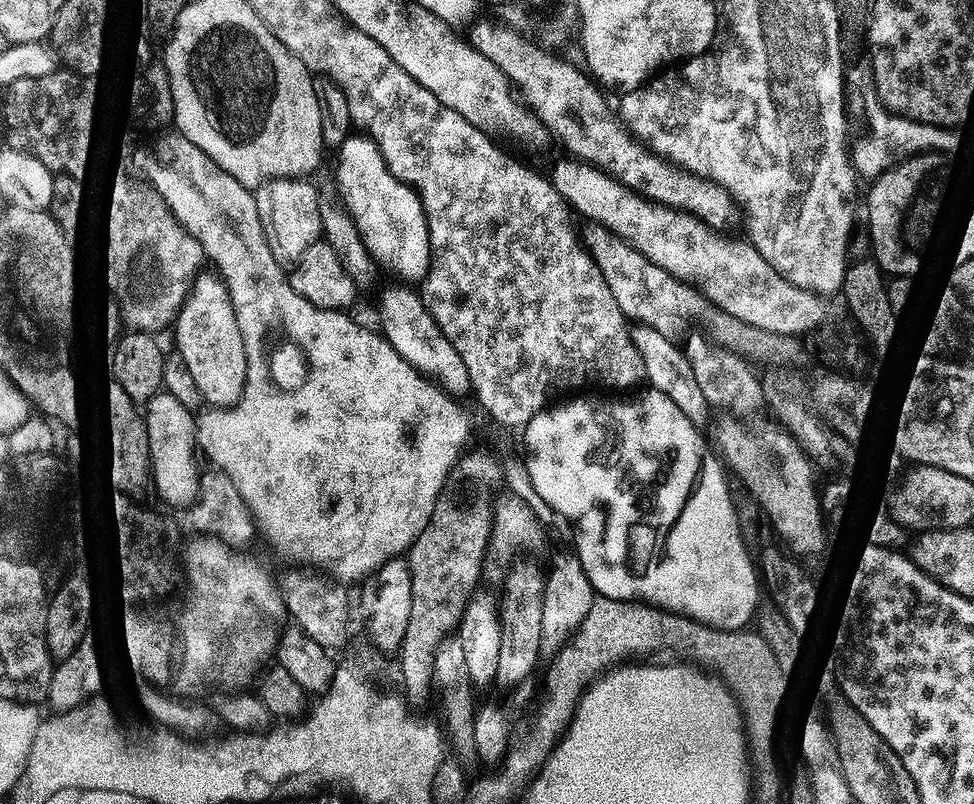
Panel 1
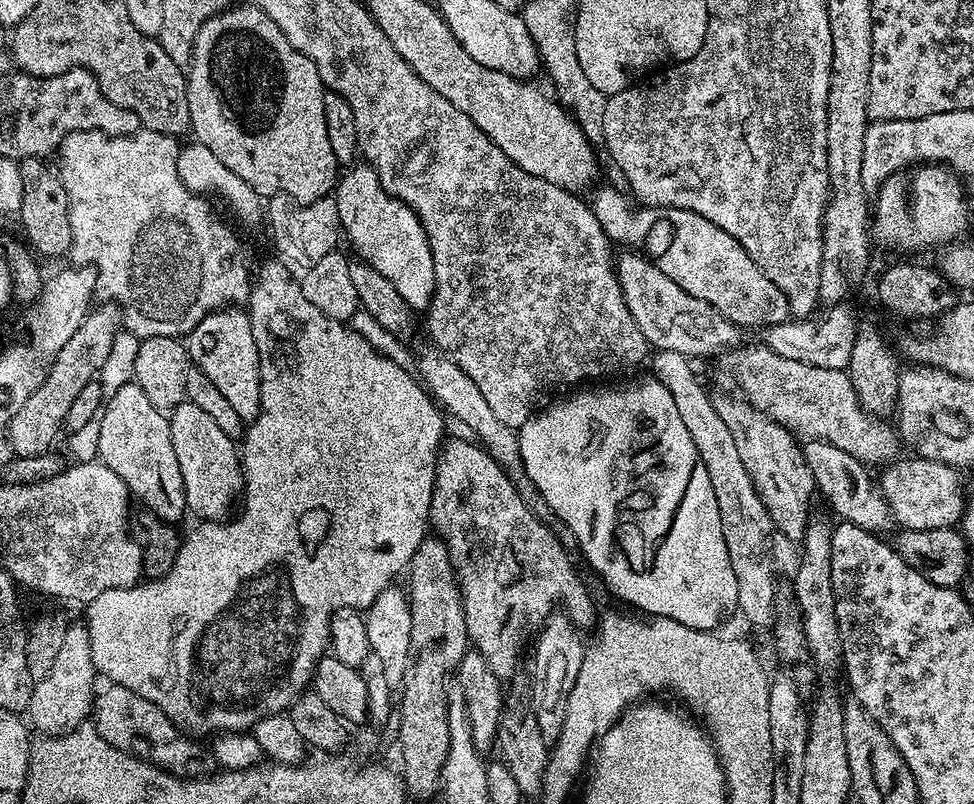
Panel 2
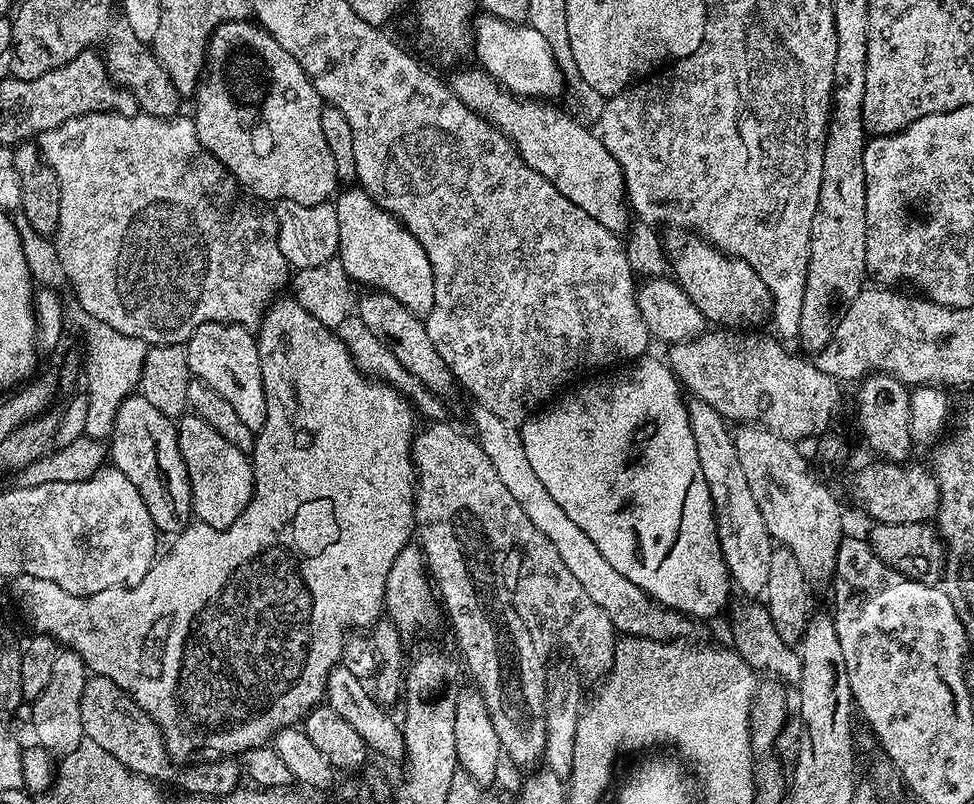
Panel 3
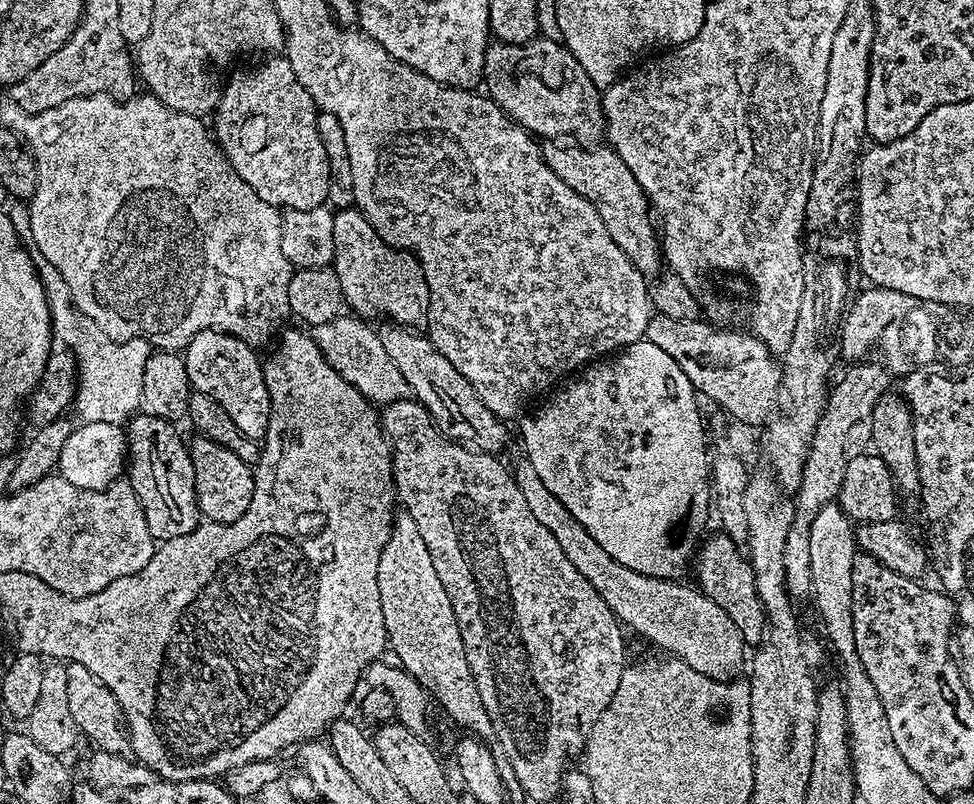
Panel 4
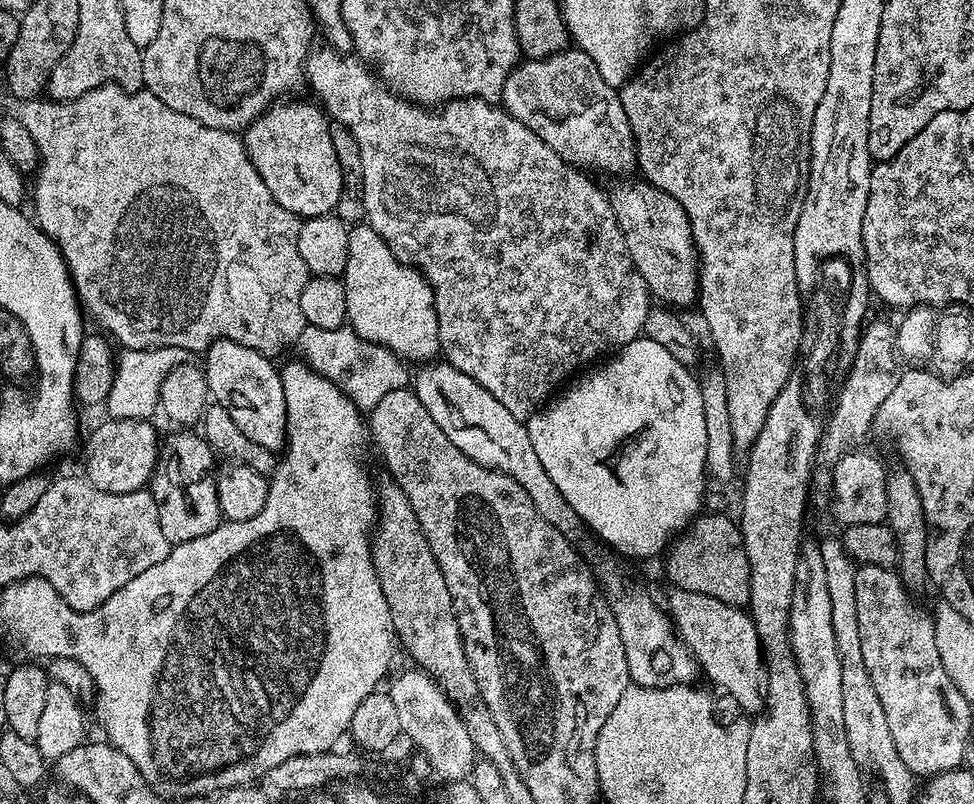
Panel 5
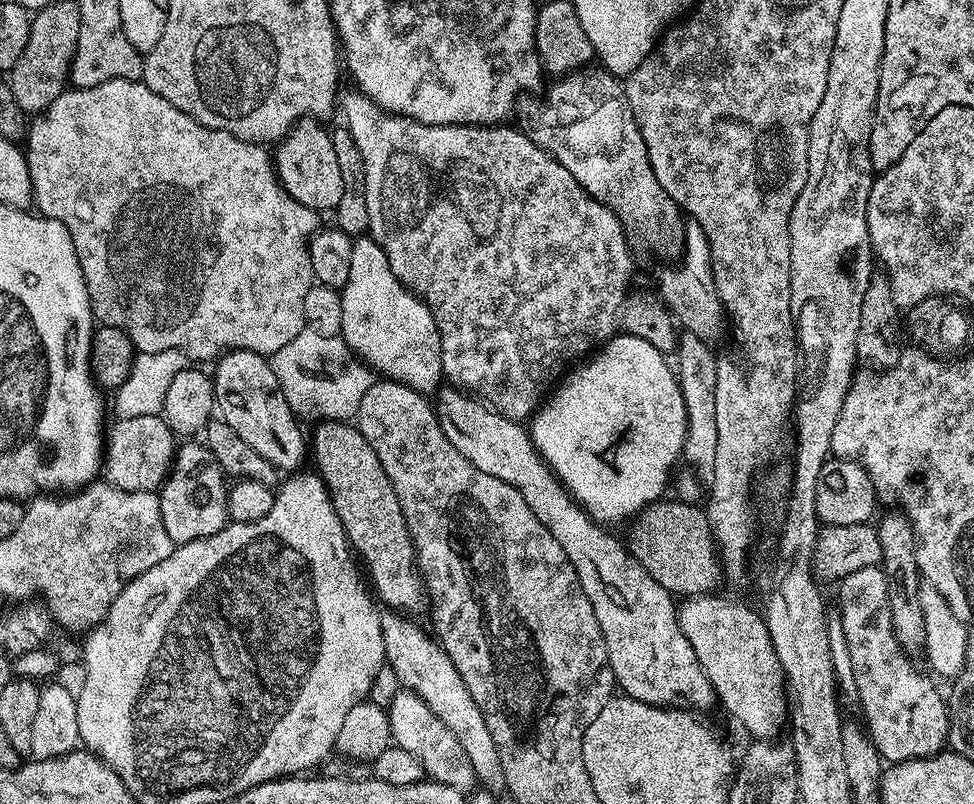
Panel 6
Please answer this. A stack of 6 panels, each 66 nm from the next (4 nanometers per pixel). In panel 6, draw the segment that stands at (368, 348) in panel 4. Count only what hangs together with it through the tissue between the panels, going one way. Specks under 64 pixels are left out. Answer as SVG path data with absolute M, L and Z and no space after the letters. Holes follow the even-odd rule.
M305 328L294 342L272 353L268 361L287 404L304 422L351 421L360 409L366 391L376 383L373 369L355 356L343 337L323 335L313 328Z

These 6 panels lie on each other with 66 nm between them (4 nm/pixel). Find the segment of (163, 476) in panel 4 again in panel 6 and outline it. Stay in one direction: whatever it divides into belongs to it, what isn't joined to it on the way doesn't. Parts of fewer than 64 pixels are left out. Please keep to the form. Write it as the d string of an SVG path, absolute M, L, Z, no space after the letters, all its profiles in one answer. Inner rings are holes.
M198 440L183 441L175 451L175 460L167 480L159 489L162 526L170 534L173 545L194 542L218 534L229 523L229 485L224 485L226 473L218 467L216 458L205 443ZM199 442L199 443L198 443ZM188 464L196 464L191 468Z

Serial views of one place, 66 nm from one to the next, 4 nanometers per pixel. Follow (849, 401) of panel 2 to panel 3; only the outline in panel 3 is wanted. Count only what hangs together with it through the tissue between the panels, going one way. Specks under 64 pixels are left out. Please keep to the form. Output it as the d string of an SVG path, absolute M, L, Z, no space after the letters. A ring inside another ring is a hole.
M708 330L703 335L690 340L673 343L667 350L666 363L676 374L685 389L695 399L706 402L718 410L725 421L755 422L773 432L780 433L787 440L799 442L808 437L815 437L816 432L829 431L828 423L840 404L841 385L816 368L815 363L798 360L791 356L775 335L759 336L756 330L728 330L728 340L724 340L724 330Z

